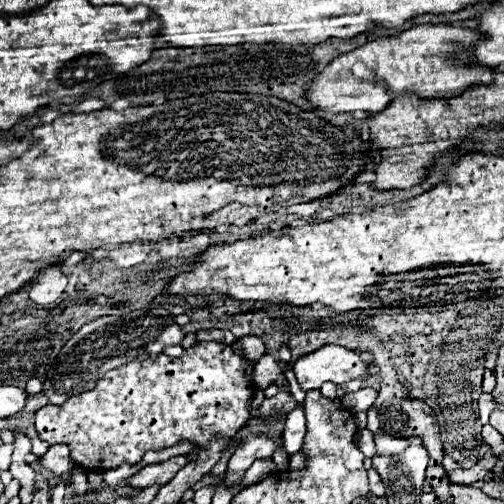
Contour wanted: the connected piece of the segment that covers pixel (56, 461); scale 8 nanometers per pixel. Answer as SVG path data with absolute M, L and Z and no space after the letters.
M52 445L42 459L38 459L30 453L26 457L26 463L36 465L36 467L44 467L56 475L66 475L66 473L70 473L70 469L76 469L76 463L70 459L68 445Z

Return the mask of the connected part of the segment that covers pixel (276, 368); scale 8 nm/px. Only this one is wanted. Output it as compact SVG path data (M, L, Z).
M264 355L256 369L254 369L254 381L258 381L258 387L266 387L266 385L278 385L280 389L290 391L288 381L284 377L284 371L280 369L280 365L274 361L272 355Z

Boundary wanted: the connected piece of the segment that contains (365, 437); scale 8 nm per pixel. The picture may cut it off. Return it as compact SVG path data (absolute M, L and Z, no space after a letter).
M368 429L358 431L358 437L354 437L354 443L358 445L358 449L364 453L364 457L374 457L376 455L376 445L372 441L372 433Z

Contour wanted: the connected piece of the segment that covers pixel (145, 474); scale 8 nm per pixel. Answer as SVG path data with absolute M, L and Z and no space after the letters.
M172 457L166 463L156 463L156 465L148 465L144 469L140 469L134 477L130 477L130 481L126 481L126 485L130 485L132 489L144 489L150 485L166 485L166 481L172 481L174 475L186 465L186 457Z

